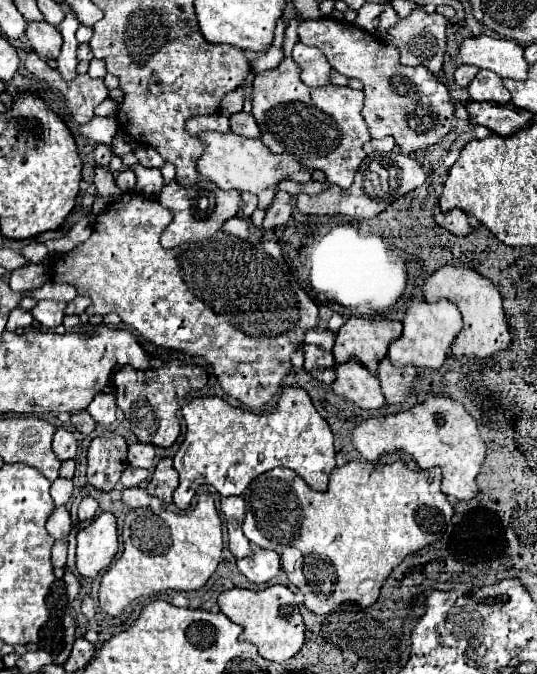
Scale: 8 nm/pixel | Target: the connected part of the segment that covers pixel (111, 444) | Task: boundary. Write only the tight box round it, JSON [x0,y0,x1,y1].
[88,432,126,490]

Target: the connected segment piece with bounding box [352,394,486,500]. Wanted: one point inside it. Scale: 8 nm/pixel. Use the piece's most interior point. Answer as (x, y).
(437, 432)

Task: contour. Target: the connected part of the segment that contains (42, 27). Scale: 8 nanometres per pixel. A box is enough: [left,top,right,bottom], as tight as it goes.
[26,20,62,60]

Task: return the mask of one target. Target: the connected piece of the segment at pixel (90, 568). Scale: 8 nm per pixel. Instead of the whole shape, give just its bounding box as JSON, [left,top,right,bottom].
[76,512,118,578]

